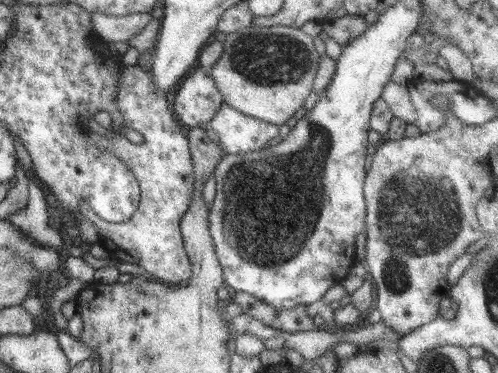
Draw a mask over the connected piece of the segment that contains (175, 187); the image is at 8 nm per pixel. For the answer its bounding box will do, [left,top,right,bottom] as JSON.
[80,64,194,285]

